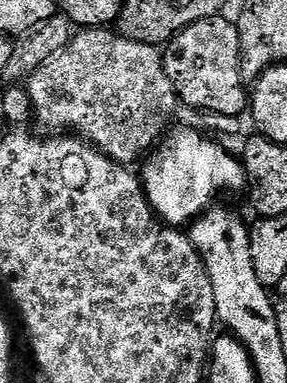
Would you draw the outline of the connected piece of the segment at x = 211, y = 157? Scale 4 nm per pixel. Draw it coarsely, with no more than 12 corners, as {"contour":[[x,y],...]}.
{"contour":[[178,128],[145,157],[147,201],[186,226],[237,180],[209,135]]}

